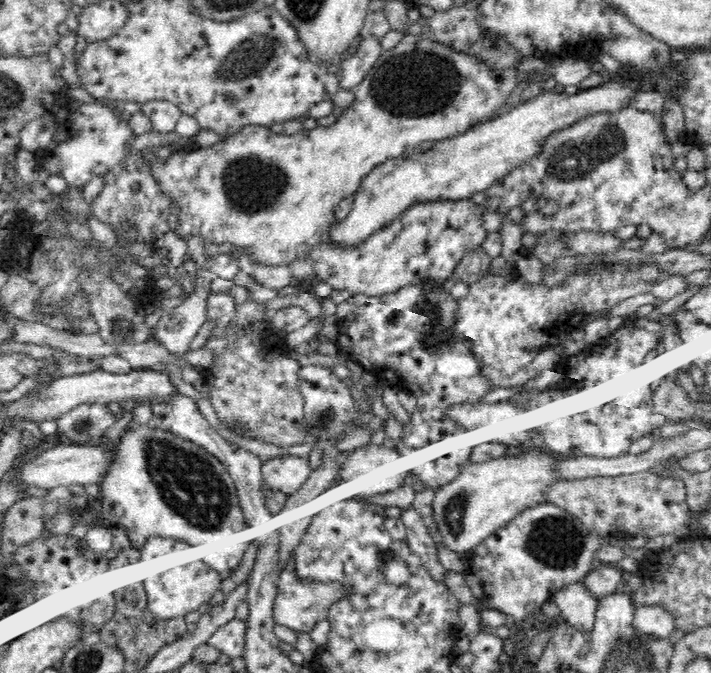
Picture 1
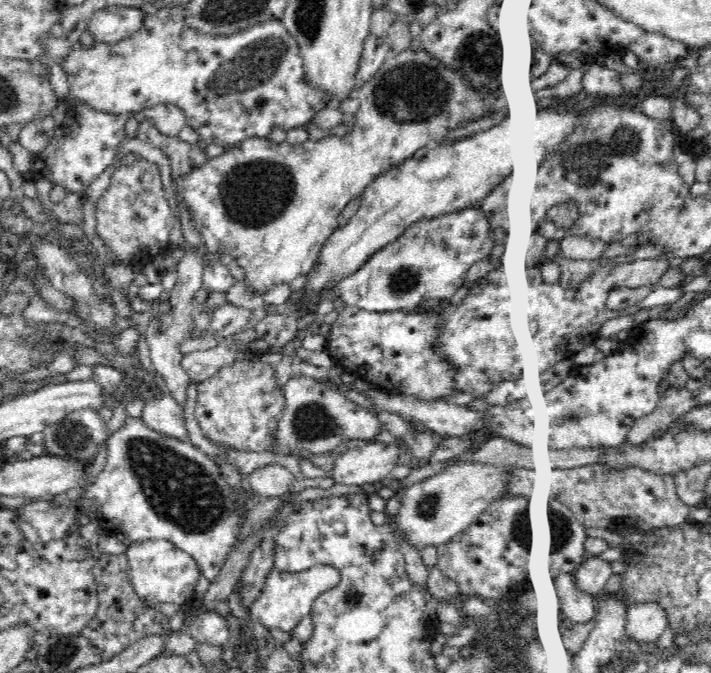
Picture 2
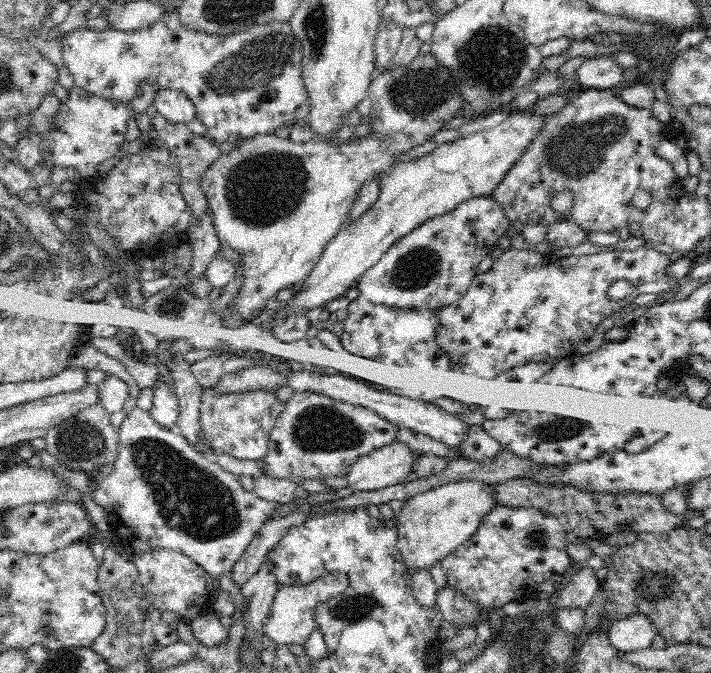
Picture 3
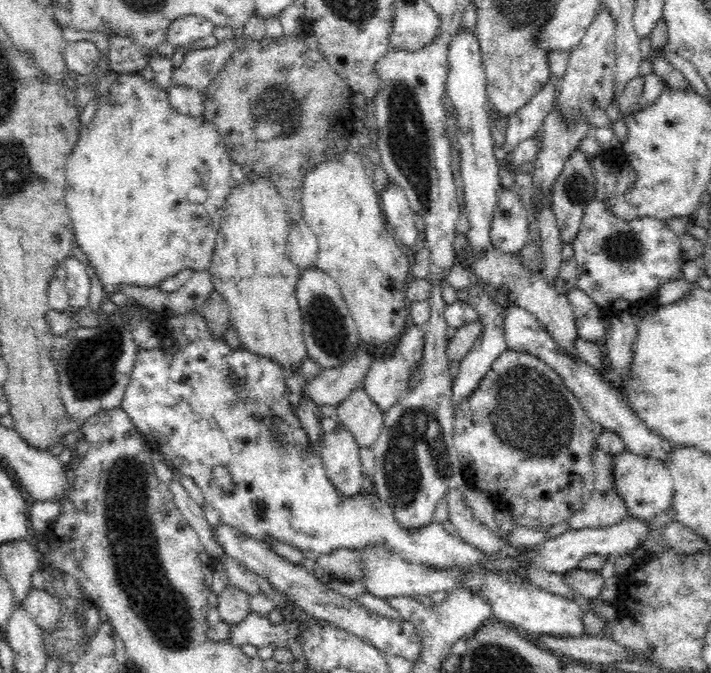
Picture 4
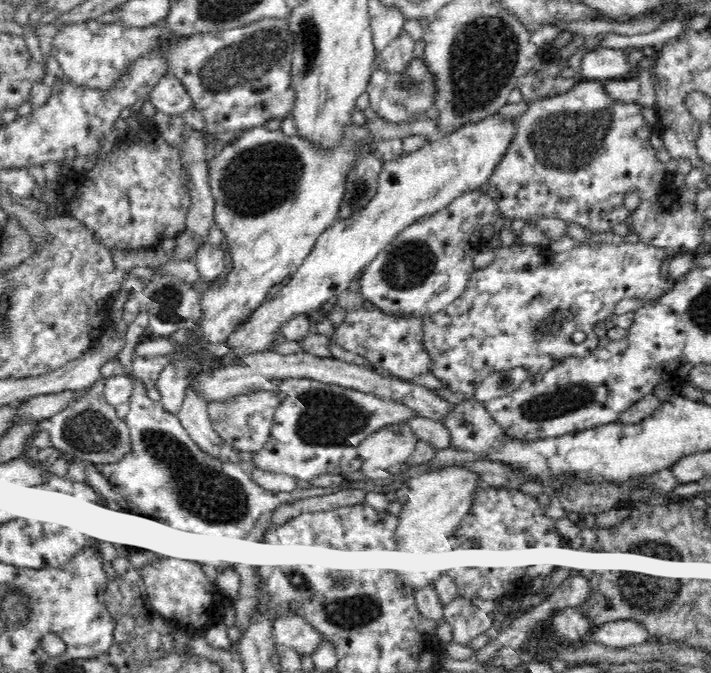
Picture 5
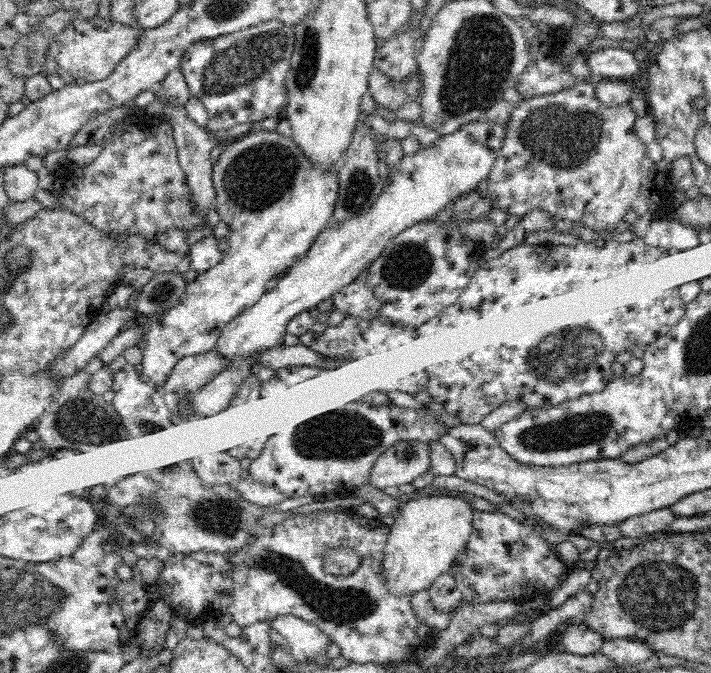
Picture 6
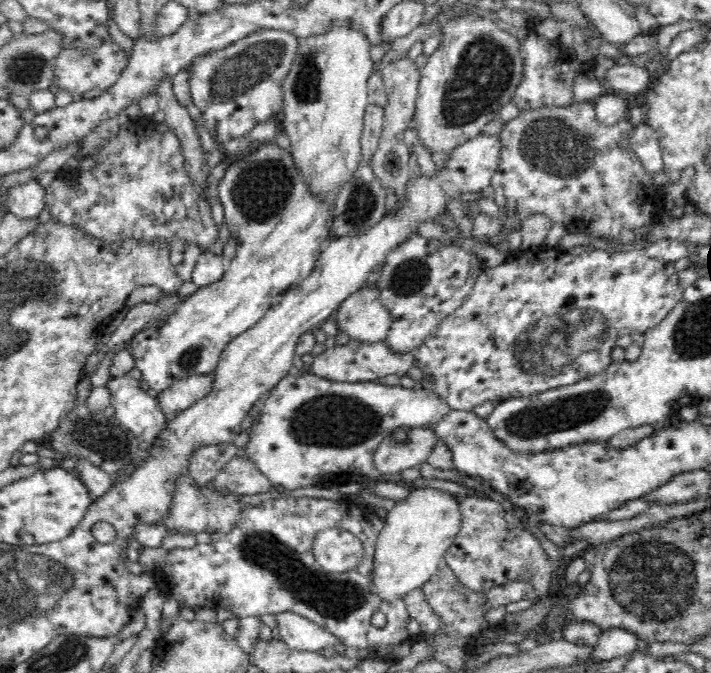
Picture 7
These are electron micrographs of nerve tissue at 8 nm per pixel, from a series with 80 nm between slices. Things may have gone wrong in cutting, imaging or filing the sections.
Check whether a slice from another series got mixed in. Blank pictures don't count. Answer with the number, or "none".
4

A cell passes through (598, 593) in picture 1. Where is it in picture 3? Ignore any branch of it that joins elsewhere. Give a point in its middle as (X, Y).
(581, 591)

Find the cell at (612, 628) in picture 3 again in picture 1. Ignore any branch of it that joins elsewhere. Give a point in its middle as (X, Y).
(656, 622)

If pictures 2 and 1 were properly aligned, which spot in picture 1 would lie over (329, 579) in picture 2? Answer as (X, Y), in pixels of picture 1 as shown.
(349, 588)

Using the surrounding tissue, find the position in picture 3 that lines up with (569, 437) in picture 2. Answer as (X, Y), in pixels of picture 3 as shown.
(561, 448)

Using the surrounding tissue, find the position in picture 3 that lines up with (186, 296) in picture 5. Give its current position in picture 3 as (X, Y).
(191, 302)

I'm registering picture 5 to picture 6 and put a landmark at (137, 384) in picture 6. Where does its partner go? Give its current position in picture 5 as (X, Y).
(148, 397)

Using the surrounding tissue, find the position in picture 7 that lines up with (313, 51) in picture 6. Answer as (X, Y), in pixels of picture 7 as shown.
(316, 60)

